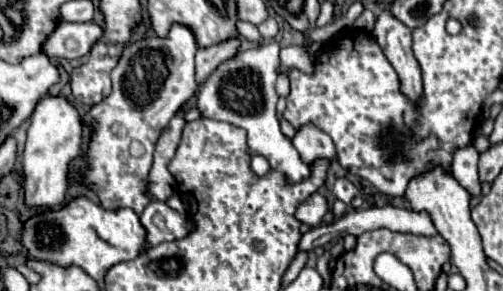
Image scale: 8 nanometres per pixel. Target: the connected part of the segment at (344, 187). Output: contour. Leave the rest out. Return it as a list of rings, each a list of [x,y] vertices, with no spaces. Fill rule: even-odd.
[[[341,177],[341,179],[337,179],[335,185],[333,185],[333,193],[335,193],[337,199],[341,199],[341,201],[345,201],[345,203],[351,203],[351,199],[357,195],[357,187],[355,187],[349,179]]]

